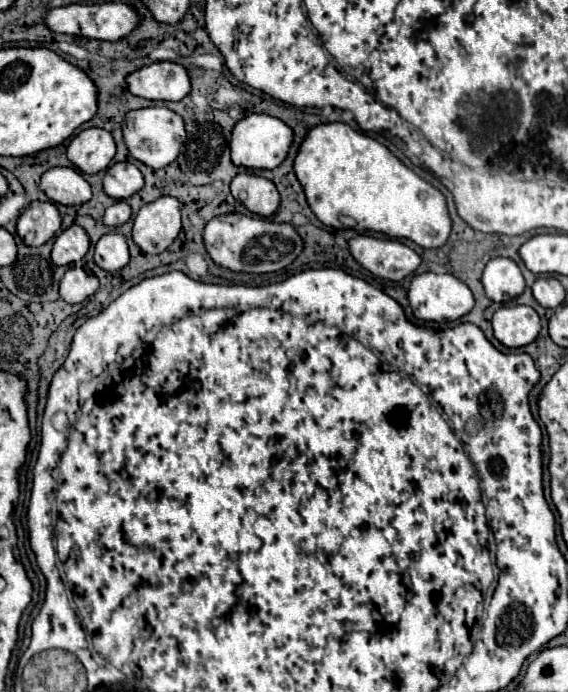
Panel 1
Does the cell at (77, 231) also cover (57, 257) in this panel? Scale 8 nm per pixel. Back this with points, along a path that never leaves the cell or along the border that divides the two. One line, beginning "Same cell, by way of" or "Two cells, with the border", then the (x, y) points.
Same cell, by way of (57, 254)

